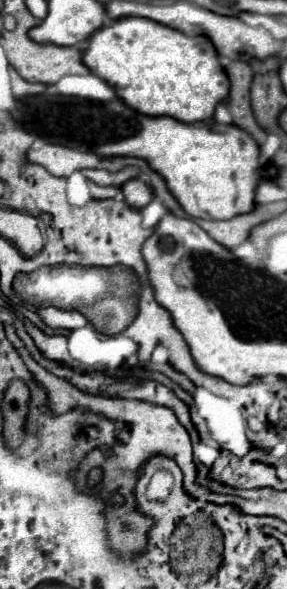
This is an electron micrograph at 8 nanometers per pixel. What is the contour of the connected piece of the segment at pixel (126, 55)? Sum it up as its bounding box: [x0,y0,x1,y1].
[82,17,228,123]

